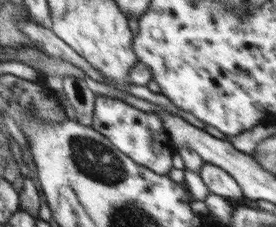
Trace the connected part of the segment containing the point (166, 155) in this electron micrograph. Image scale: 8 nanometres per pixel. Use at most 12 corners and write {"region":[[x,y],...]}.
{"region":[[95,96],[91,127],[167,175],[176,151],[156,113]]}

